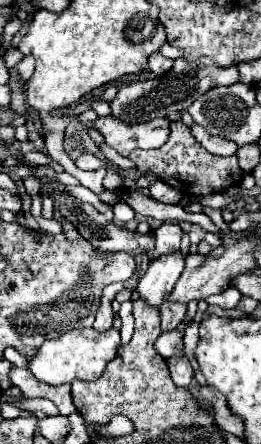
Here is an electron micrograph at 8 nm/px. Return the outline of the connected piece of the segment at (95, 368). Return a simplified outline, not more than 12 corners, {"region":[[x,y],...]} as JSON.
{"region":[[72,330],[44,340],[26,368],[50,386],[96,380],[120,332]]}

